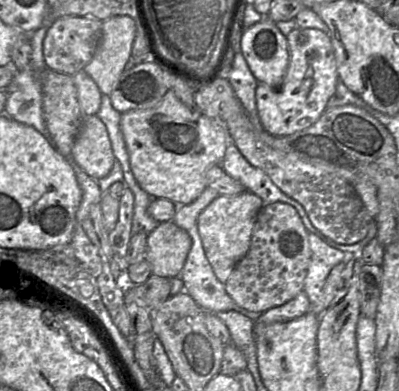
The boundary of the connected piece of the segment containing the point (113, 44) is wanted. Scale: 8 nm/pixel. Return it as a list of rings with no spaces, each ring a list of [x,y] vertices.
[[[113,16],[103,21],[98,48],[83,69],[102,94],[109,96],[117,87],[131,58],[135,35],[136,23],[130,16]]]

